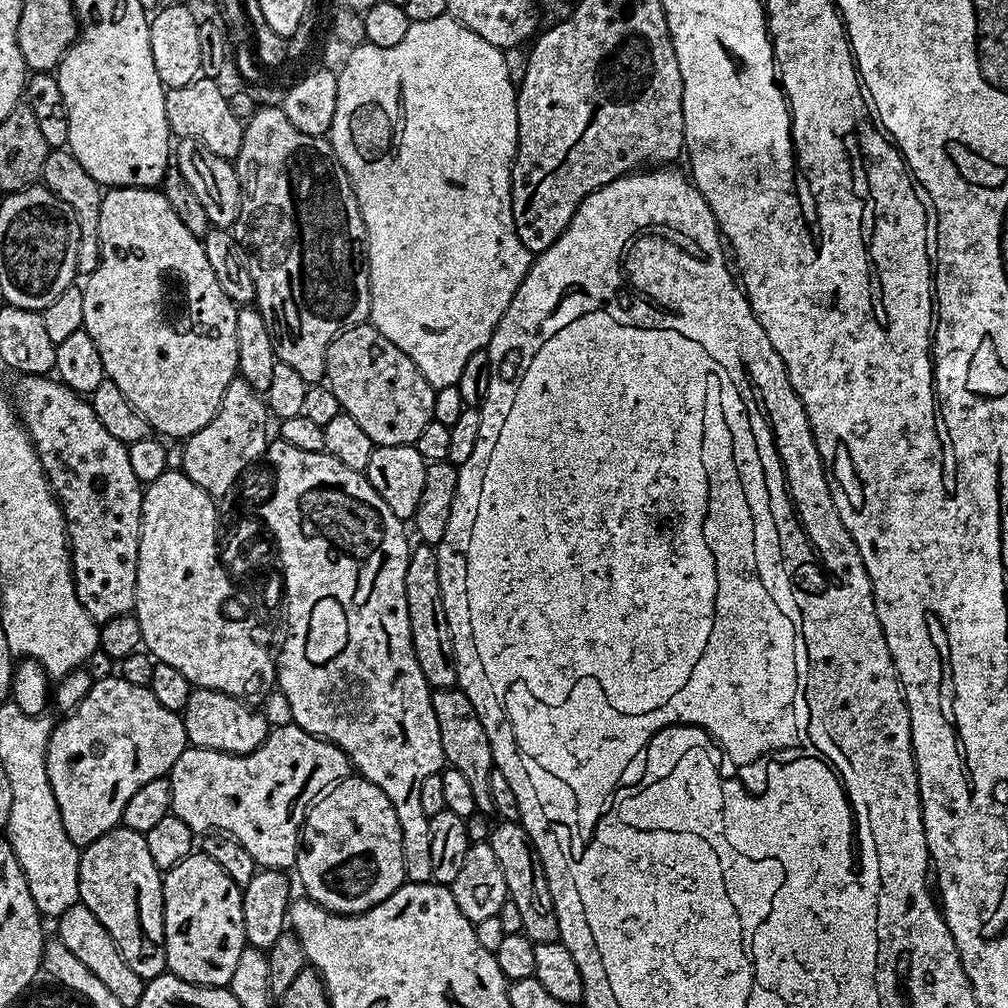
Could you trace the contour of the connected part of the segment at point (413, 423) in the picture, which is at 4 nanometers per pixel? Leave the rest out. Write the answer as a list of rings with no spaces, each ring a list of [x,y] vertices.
[[[371,322],[356,324],[339,332],[330,342],[326,350],[326,366],[324,367],[326,383],[332,393],[338,398],[341,409],[370,434],[373,445],[376,446],[402,446],[403,444],[415,445],[418,434],[426,430],[434,414],[434,398],[436,389],[426,382],[424,375],[386,338]]]

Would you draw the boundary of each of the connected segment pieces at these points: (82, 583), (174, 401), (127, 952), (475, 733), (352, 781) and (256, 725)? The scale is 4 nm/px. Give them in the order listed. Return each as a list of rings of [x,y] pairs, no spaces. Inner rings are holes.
[[[21,375],[17,380],[20,381],[10,388],[10,399],[32,442],[32,449],[40,459],[48,487],[64,512],[78,602],[82,602],[86,614],[90,614],[97,625],[105,624],[110,618],[129,615],[136,607],[140,515],[144,493],[140,480],[134,478],[128,445],[114,438],[114,434],[110,434],[110,430],[98,422],[98,414],[94,414],[91,403],[81,393],[67,388],[59,379],[47,375]]]
[[[109,188],[100,197],[100,217],[98,218],[98,234],[100,235],[100,265],[94,274],[86,277],[83,285],[84,301],[82,302],[82,314],[84,315],[83,331],[94,338],[94,346],[98,346],[98,354],[102,354],[102,366],[107,379],[122,390],[122,394],[142,414],[142,418],[148,420],[149,429],[155,430],[161,437],[180,436],[187,438],[193,436],[202,426],[214,418],[222,398],[226,394],[226,386],[237,379],[238,369],[238,342],[236,341],[236,309],[230,298],[218,286],[218,278],[214,278],[214,270],[210,270],[210,262],[206,262],[206,254],[201,237],[190,234],[186,226],[174,214],[170,202],[166,202],[163,191],[156,188]]]
[[[117,826],[102,834],[102,838],[83,845],[78,882],[80,903],[94,910],[94,918],[106,926],[110,938],[114,938],[114,946],[118,946],[122,958],[126,958],[130,970],[146,982],[165,975],[168,959],[164,945],[164,881],[161,869],[156,868],[154,858],[150,858],[150,850],[146,850],[144,833]]]
[[[459,687],[437,688],[432,692],[432,705],[438,718],[445,761],[454,770],[462,770],[470,790],[474,790],[476,811],[494,813],[494,798],[490,798],[490,774],[494,770],[490,738],[486,738],[486,730],[482,730],[482,722],[474,706],[470,706],[470,698],[466,698]]]
[[[349,774],[339,784],[332,785],[304,817],[300,850],[296,853],[294,872],[300,875],[300,884],[305,888],[307,899],[329,912],[339,912],[341,916],[354,916],[365,912],[378,902],[390,898],[394,890],[405,884],[404,863],[402,862],[402,830],[398,814],[374,782],[365,780],[359,774]]]
[[[193,687],[182,713],[189,745],[194,748],[229,752],[235,756],[250,754],[258,746],[262,746],[270,731],[263,711],[256,709],[255,712],[252,707],[251,703],[227,696],[218,690]]]

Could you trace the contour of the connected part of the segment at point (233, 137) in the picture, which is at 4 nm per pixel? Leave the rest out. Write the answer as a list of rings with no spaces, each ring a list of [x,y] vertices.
[[[197,78],[181,88],[169,88],[164,93],[166,122],[169,133],[180,140],[200,140],[218,158],[235,161],[238,150],[242,150],[245,121],[230,110],[226,92],[212,78]]]

